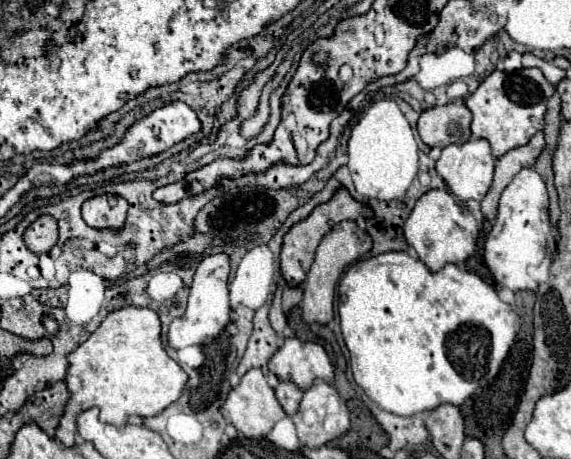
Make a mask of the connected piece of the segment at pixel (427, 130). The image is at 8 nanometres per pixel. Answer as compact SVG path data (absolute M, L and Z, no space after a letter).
M463 102L435 106L421 112L417 132L427 146L445 148L449 144L463 144L471 138L471 112Z

